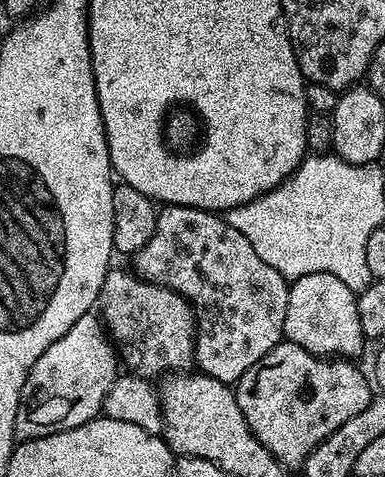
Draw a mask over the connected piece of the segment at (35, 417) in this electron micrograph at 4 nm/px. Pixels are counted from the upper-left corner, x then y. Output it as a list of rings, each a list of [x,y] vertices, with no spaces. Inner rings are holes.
[[[89,312],[80,317],[30,368],[30,376],[26,376],[26,384],[20,393],[18,404],[18,416],[16,417],[17,439],[27,440],[30,438],[41,438],[47,434],[57,434],[70,428],[78,428],[90,420],[101,417],[104,408],[104,397],[110,392],[113,380],[118,377],[116,362],[118,366],[118,354],[112,351],[113,343],[104,329],[104,323],[100,321],[95,313]]]

